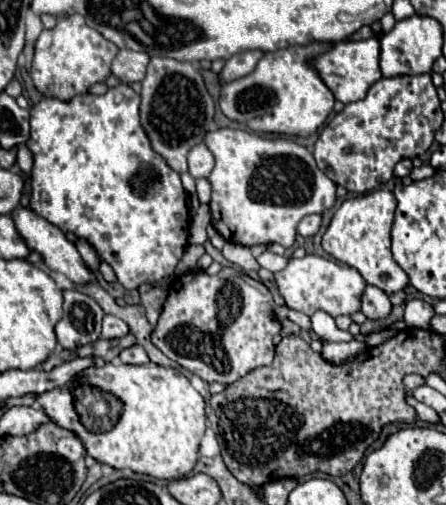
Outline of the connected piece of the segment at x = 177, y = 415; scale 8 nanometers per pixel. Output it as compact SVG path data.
M104 363L100 367L94 365L86 369L84 381L88 385L96 385L104 391L114 393L124 403L124 413L112 431L94 435L84 429L74 411L72 385L46 391L38 395L36 401L58 427L74 431L80 437L90 457L114 469L128 467L134 473L144 473L156 479L180 479L192 471L198 461L198 447L206 429L206 403L178 369L154 363Z

